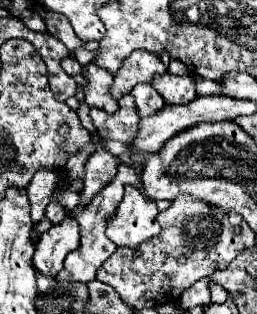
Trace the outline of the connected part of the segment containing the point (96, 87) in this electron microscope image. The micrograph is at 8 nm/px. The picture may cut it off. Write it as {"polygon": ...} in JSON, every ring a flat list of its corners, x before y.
{"polygon":[[94,61,84,65,82,71,88,81,84,85,84,95,86,95,84,101,90,107,98,107,98,109,104,109,106,113,114,113,118,109,118,101,112,99,110,95,110,85,114,81,114,75,108,69,98,67]]}

